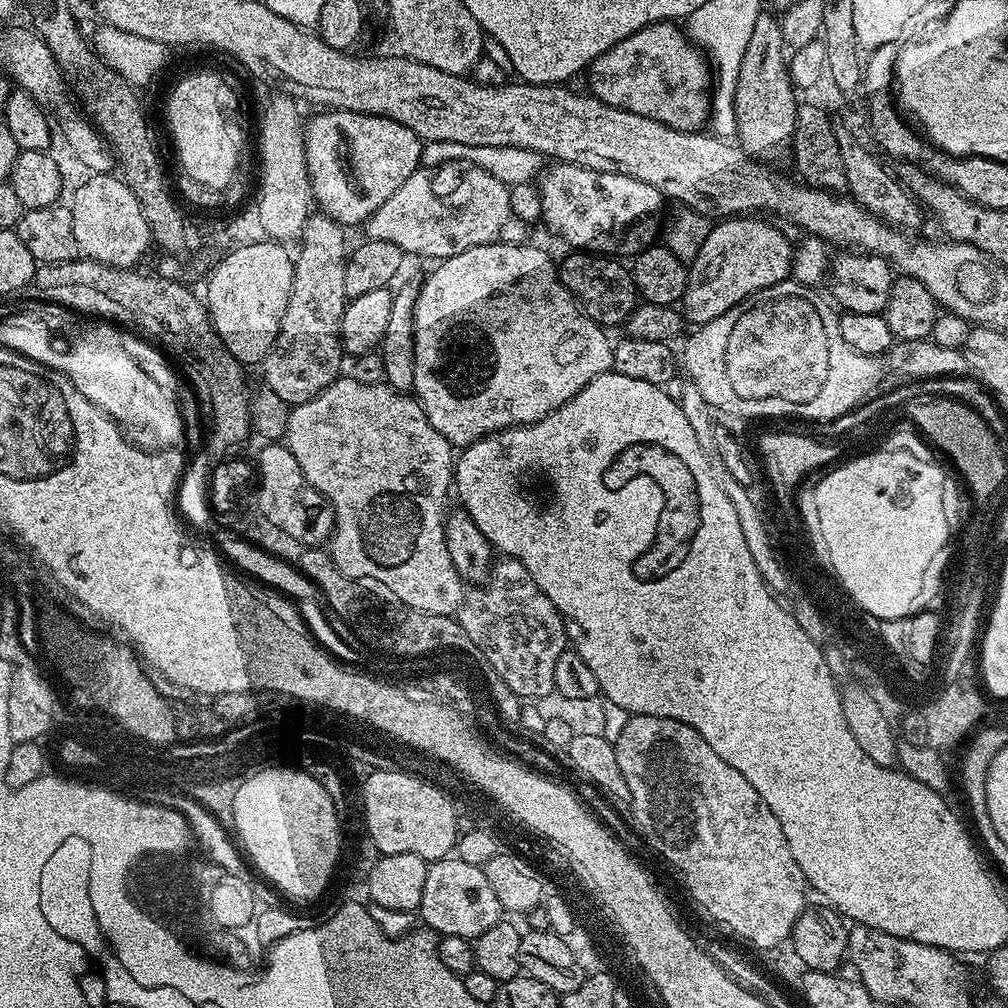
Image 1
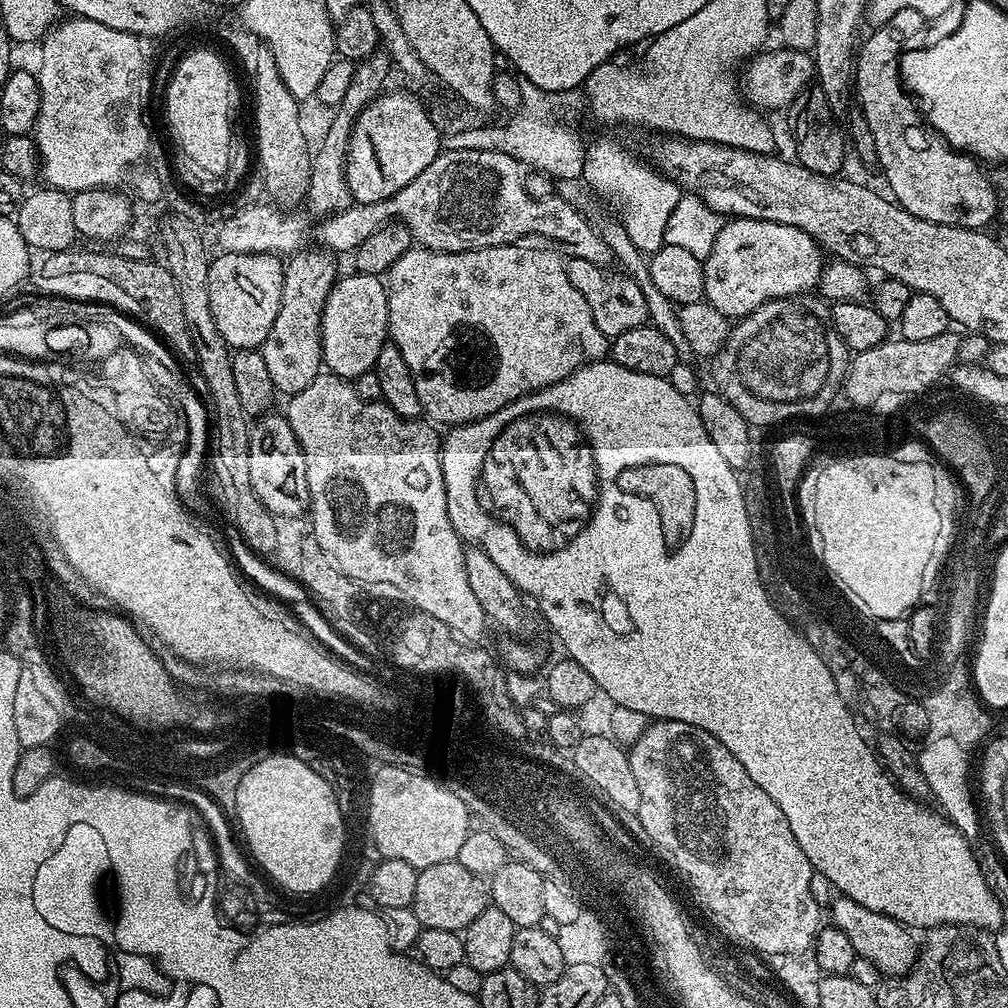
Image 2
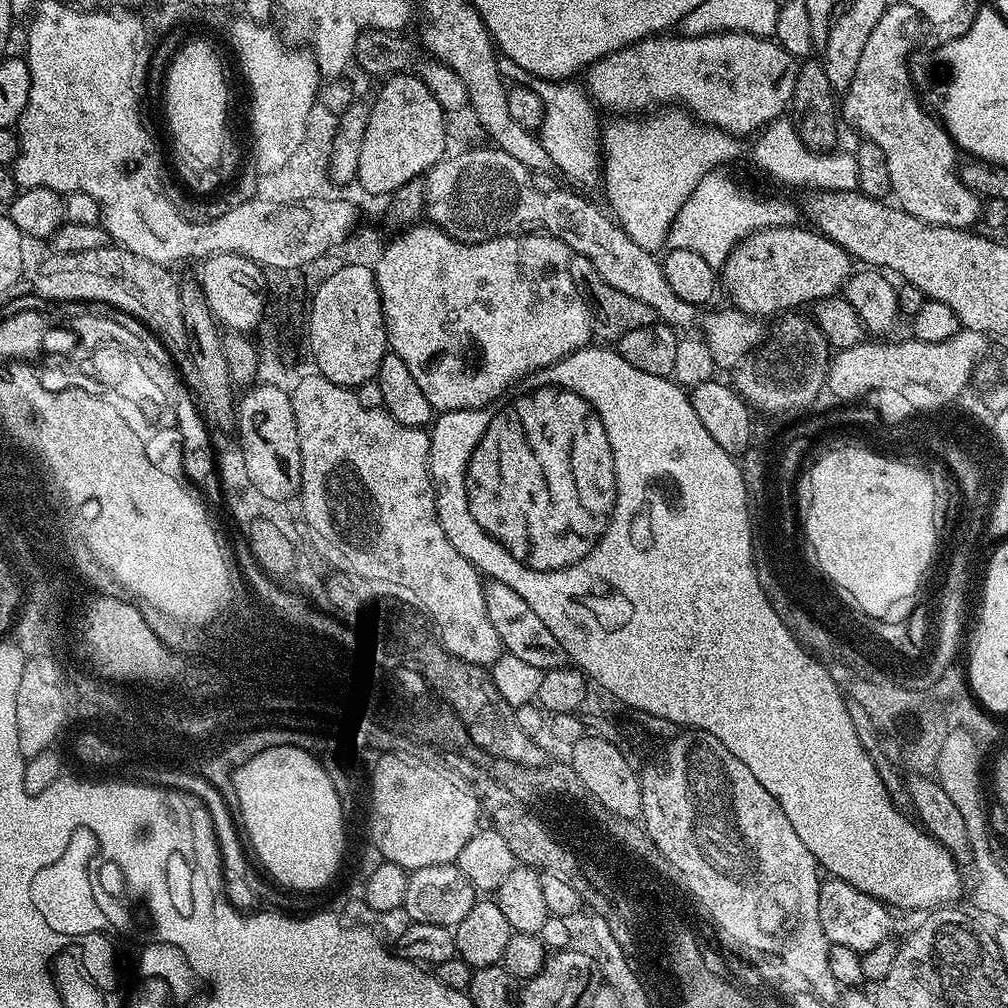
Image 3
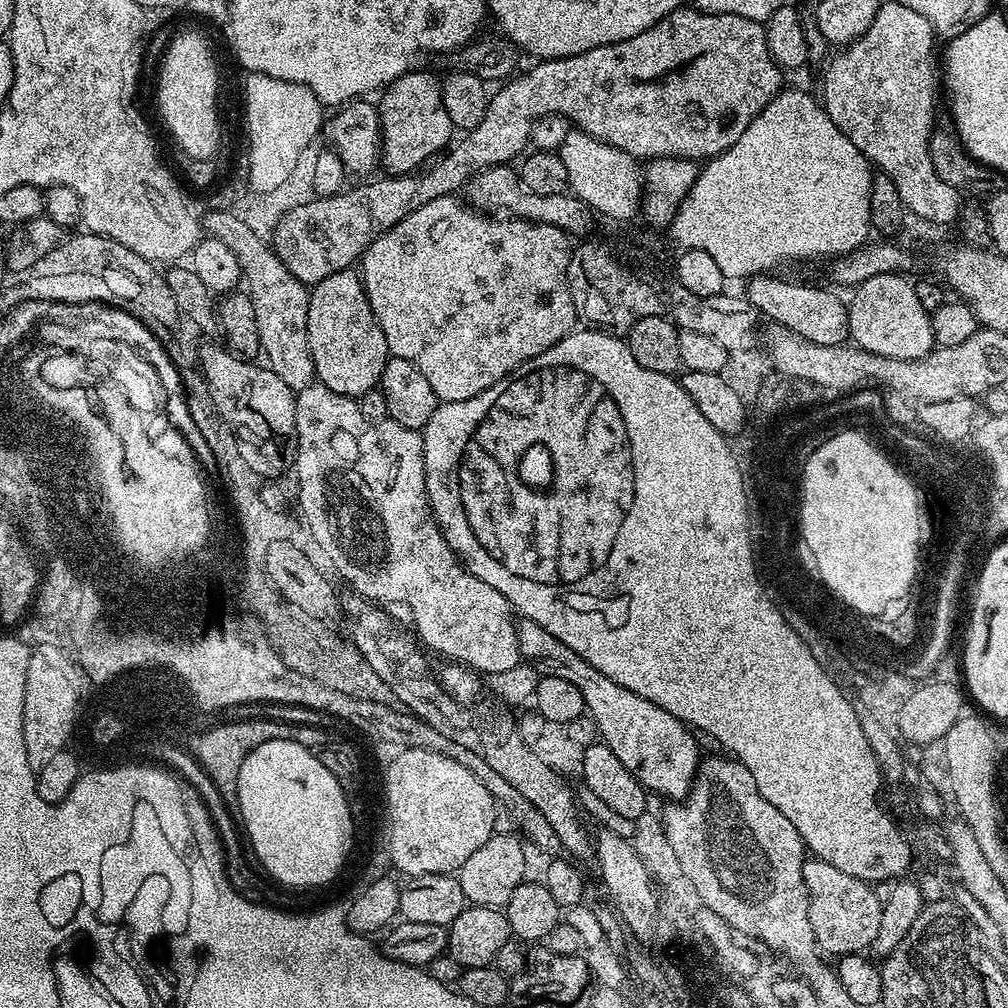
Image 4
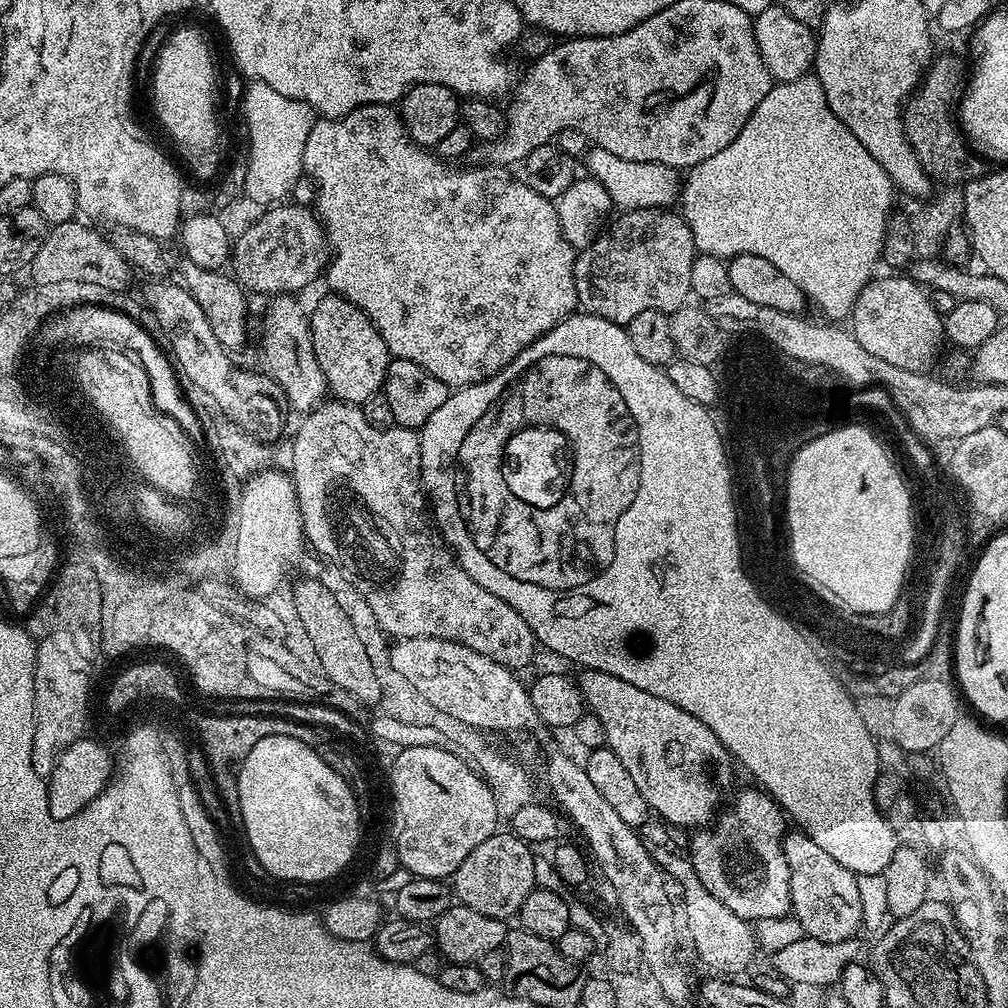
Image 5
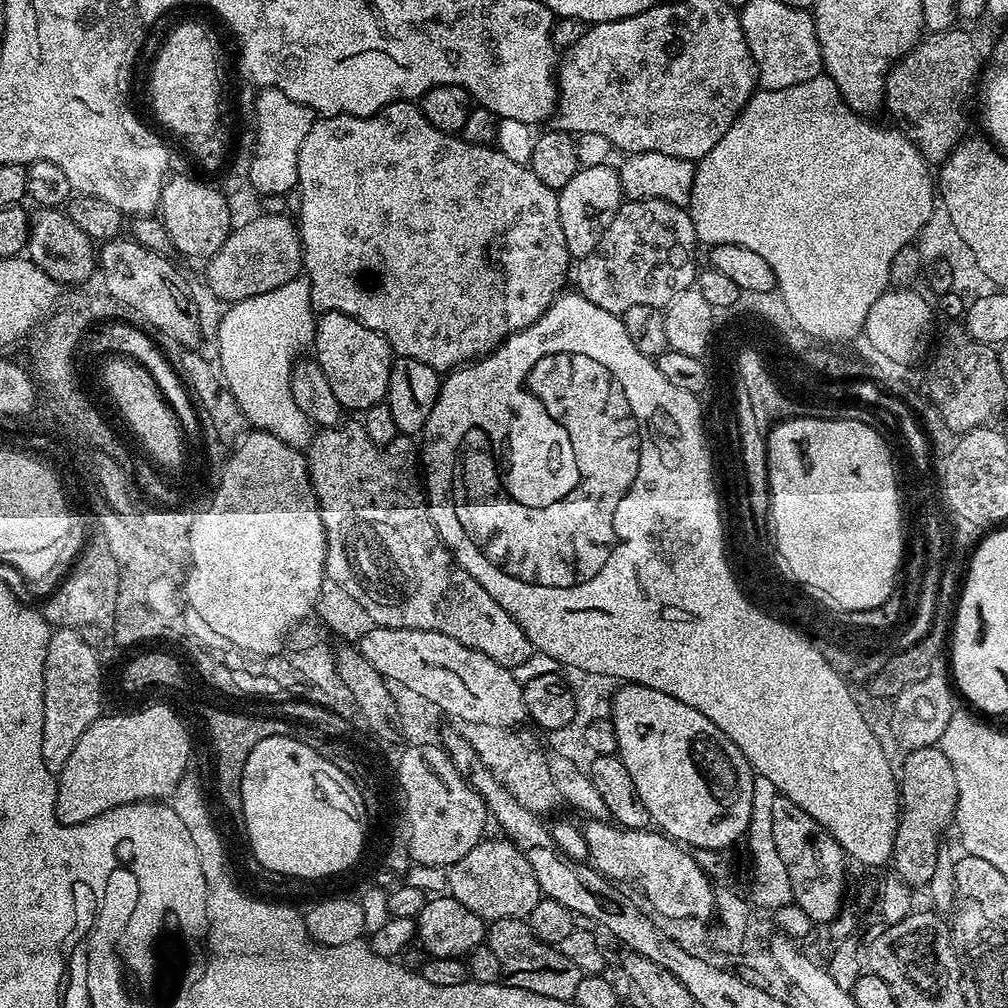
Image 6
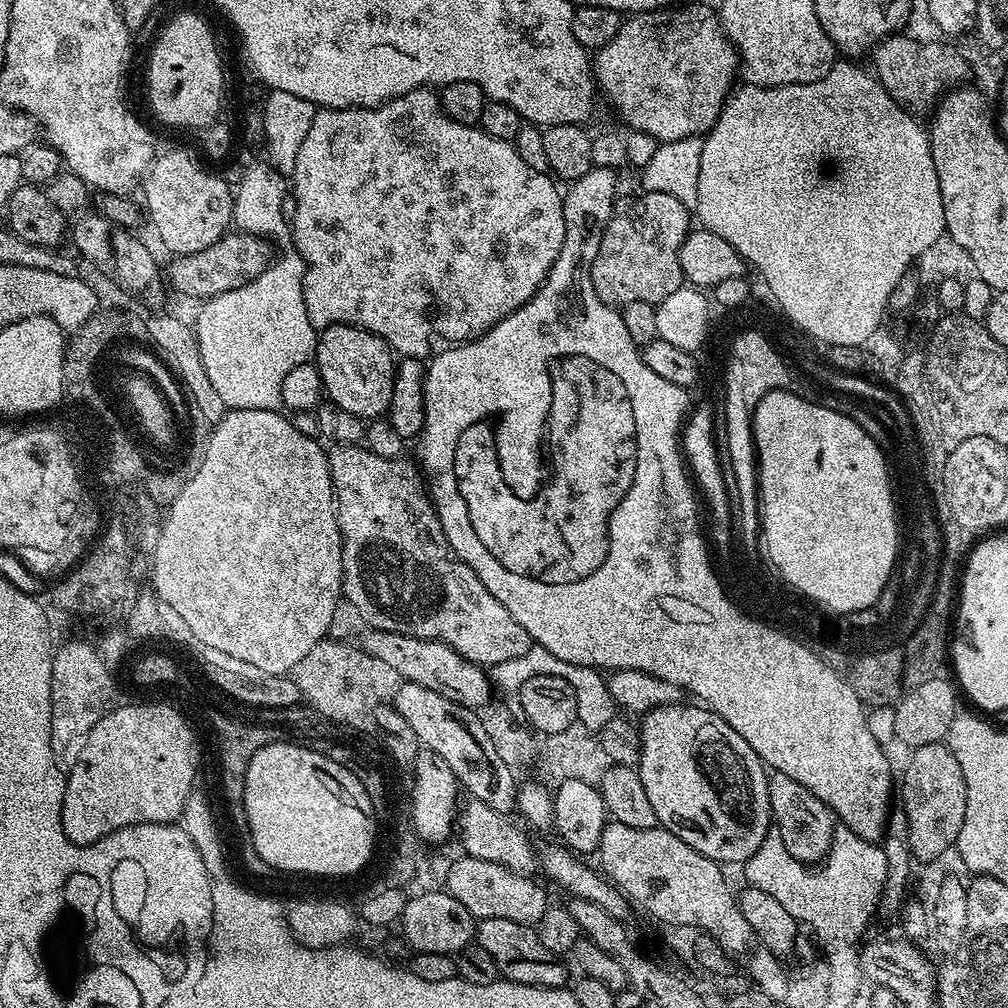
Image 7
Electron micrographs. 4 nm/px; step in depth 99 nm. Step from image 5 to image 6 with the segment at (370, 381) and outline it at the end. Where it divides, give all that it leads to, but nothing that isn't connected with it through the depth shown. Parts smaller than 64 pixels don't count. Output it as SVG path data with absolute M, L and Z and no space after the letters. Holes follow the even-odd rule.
M326 312L316 322L315 348L315 362L326 374L341 409L353 408L360 414L365 408L385 403L394 353L382 334L362 326L362 322L344 312Z

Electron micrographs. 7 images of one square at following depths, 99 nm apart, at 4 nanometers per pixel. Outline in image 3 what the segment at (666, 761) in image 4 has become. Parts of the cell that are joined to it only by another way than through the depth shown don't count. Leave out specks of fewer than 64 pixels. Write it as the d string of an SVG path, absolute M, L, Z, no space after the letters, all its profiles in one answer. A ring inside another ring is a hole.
M485 579L484 597L486 612L490 614L490 622L494 622L494 630L498 630L498 638L505 653L522 658L527 665L536 666L544 673L565 667L569 663L566 650L562 650L562 642L558 642L554 634L550 634L546 622L542 622L542 618L538 618L538 614L534 614L529 604L515 590L510 590L506 582Z

